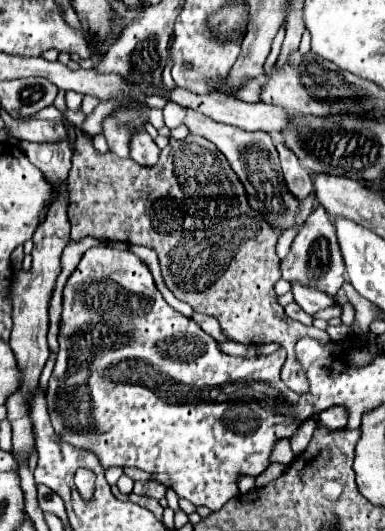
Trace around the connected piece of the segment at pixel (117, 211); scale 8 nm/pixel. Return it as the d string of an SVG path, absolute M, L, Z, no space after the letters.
M77 130L77 144L75 144L75 152L73 152L73 168L69 172L69 180L67 180L67 188L69 188L69 196L71 196L71 202L69 202L69 220L71 220L71 242L79 242L87 236L91 238L99 238L99 240L119 240L119 242L127 242L127 244L143 244L143 246L149 246L157 252L159 256L159 264L161 264L161 272L163 272L163 280L167 284L167 288L181 300L181 302L187 302L195 308L195 312L201 312L201 314L209 314L209 316L215 316L221 324L221 330L227 334L227 338L235 340L235 342L241 342L241 344L263 344L263 342L279 342L283 348L291 350L297 340L301 336L311 336L315 340L319 340L321 344L327 344L331 338L325 330L319 330L315 326L303 326L291 318L287 318L283 306L277 302L277 294L273 290L275 282L281 280L281 270L279 270L279 256L275 254L275 244L277 244L277 238L279 238L279 232L271 230L271 226L255 212L249 208L247 204L247 194L243 190L243 184L239 182L239 178L235 176L235 172L231 170L227 158L217 150L217 146L209 140L205 140L203 136L195 136L195 134L189 134L185 140L175 140L175 138L169 138L169 146L165 150L161 150L161 158L159 158L159 164L155 168L143 168L139 166L135 160L131 158L119 158L115 156L113 152L107 152L107 154L97 154L91 140L83 138L83 134Z

